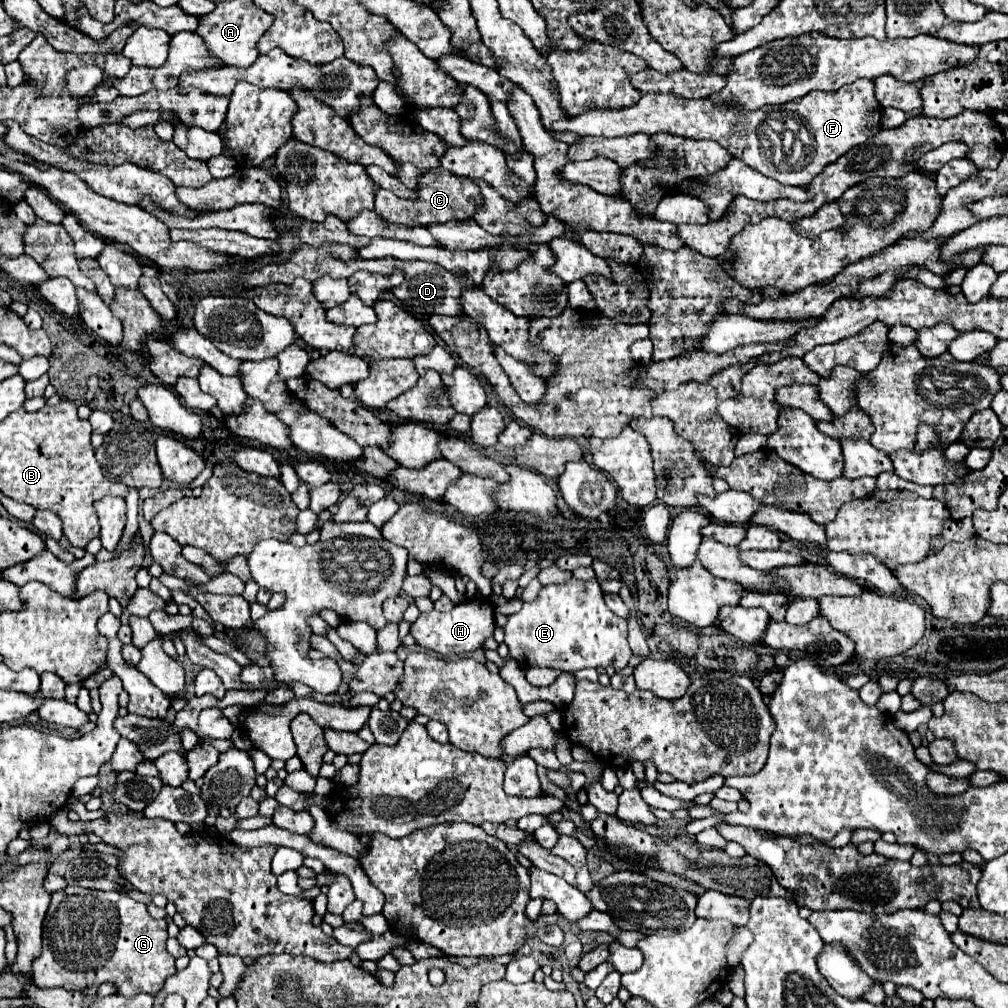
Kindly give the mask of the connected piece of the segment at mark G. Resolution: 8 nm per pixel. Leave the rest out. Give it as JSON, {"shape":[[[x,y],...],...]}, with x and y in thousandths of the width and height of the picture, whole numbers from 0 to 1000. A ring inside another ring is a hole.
{"shape":[[[66,880],[63,884],[55,884],[51,888],[51,898],[45,910],[45,918],[43,918],[43,941],[41,947],[37,951],[33,951],[33,975],[41,981],[45,979],[63,979],[63,981],[86,981],[90,977],[100,977],[100,975],[112,975],[116,979],[116,985],[122,989],[132,989],[138,985],[146,985],[156,989],[164,977],[164,971],[168,967],[174,965],[174,951],[166,945],[164,941],[164,934],[166,934],[166,914],[164,912],[152,912],[146,906],[146,900],[142,896],[132,894],[128,888],[118,886],[118,884],[96,884],[96,882],[84,882],[84,880]]]}

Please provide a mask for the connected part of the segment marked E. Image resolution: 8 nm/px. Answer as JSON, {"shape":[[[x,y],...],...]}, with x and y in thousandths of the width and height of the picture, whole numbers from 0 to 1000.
{"shape":[[[566,574],[561,580],[539,582],[535,592],[519,598],[515,608],[503,612],[501,638],[505,650],[519,662],[547,662],[574,666],[580,662],[618,664],[628,650],[622,638],[622,616],[612,612],[598,596],[592,574]]]}

